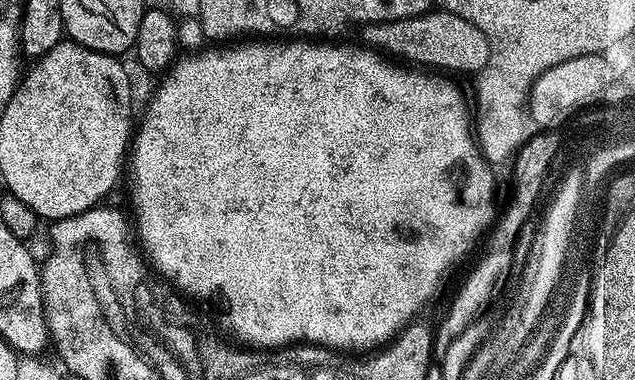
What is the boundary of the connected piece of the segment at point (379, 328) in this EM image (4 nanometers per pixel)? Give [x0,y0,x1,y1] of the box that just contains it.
[128,37,495,353]

